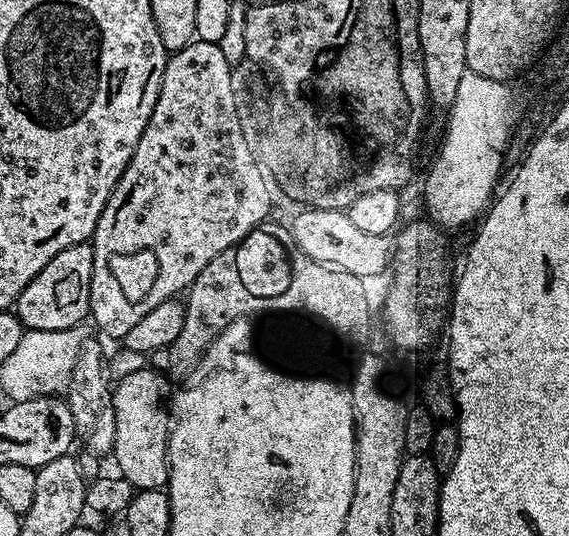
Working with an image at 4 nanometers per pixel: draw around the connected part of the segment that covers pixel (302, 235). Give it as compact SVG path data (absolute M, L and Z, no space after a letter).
M312 207L302 209L294 220L288 223L296 245L312 261L322 263L326 267L339 267L342 271L352 273L356 277L370 281L373 275L387 274L392 263L392 239L390 235L363 233L358 226L352 225L346 211L333 211Z

